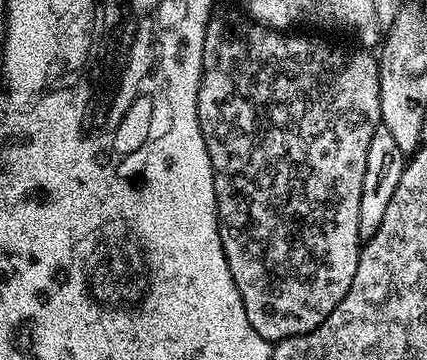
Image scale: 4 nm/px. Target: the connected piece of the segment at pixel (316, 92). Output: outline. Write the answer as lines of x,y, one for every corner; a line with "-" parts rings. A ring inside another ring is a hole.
218,16
211,17
206,35
204,36
204,56
202,57
202,79
200,80
200,92
197,96
197,122
200,124
202,139
208,152
208,160
212,160
212,176
214,177
214,187
216,188
216,208
218,209
218,231
220,240
224,248
224,256
228,260
228,268
232,272
232,280
242,297
244,312
248,316
248,324
260,332
270,343
277,344
283,342
285,338
295,338
301,334
311,334
324,320
328,320
330,313
344,300
348,288
352,288
352,276
356,276
356,264
360,253
360,192
364,192
364,168
368,164
368,144
372,144
372,136
382,121
380,116
380,80
378,79
378,58
369,49
357,48
358,50
345,50
342,46
333,46
330,42
325,42
322,38
309,38
302,32
283,32
272,30
268,26
259,26
253,20
246,22
225,22

